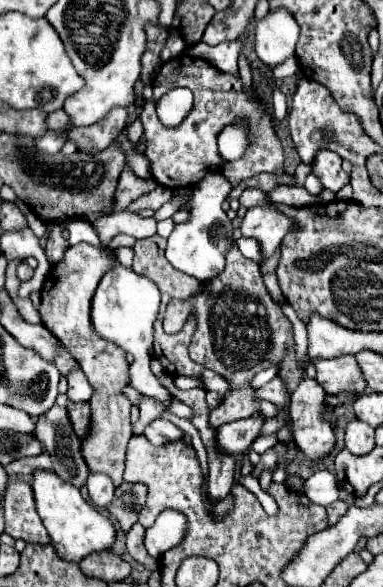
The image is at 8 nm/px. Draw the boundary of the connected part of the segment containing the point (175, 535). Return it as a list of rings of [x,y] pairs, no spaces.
[[[164,510],[152,528],[146,530],[146,550],[150,556],[160,558],[166,550],[180,544],[186,530],[184,514],[176,510]]]

